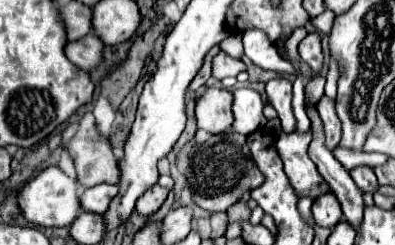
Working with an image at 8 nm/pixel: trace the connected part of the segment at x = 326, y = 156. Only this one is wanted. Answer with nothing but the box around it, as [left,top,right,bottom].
[308,109,364,229]

